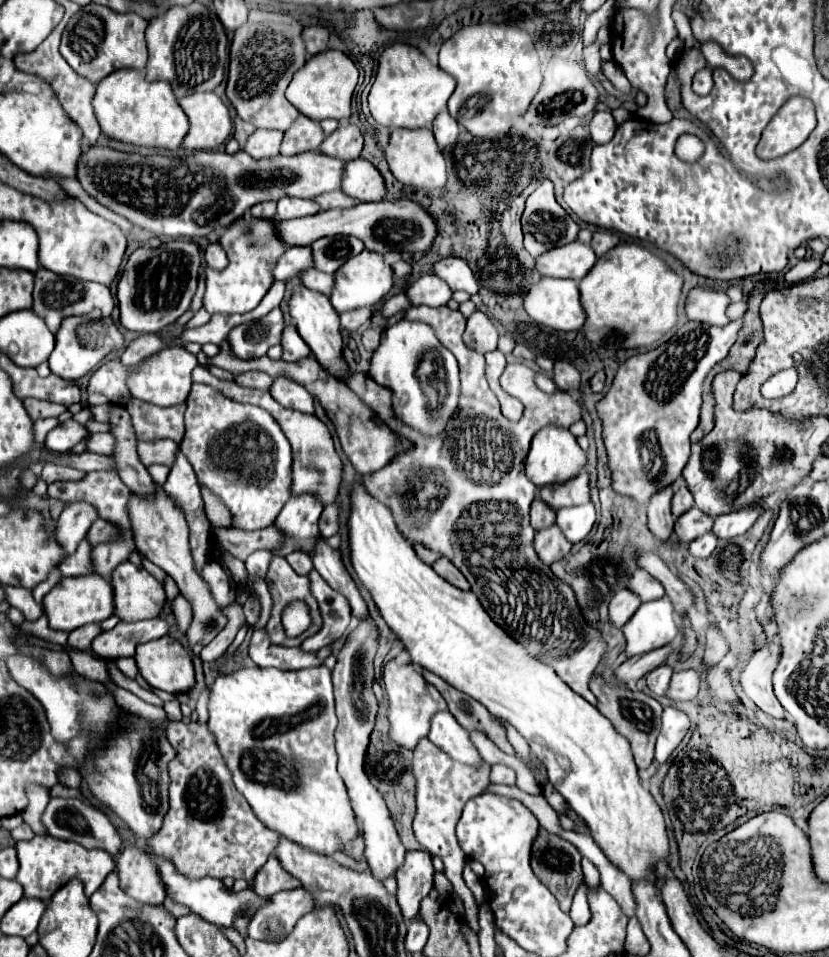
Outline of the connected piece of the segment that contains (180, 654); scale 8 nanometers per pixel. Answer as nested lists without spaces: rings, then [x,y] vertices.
[[[169,635],[137,645],[135,661],[143,679],[155,689],[177,695],[187,693],[195,685],[191,655]]]

